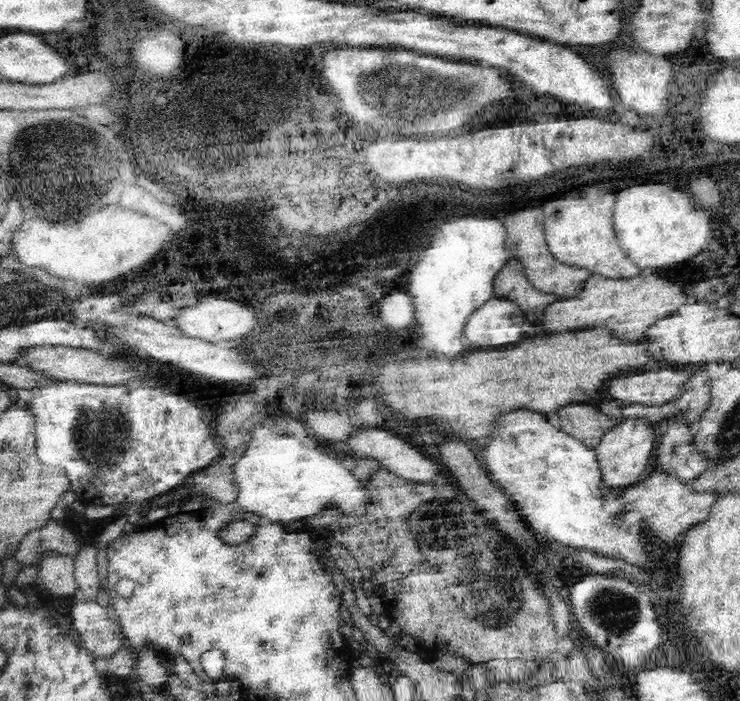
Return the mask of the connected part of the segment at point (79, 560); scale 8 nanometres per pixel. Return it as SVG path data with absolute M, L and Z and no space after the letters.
M96 544L82 548L76 554L76 568L74 568L74 582L78 586L78 590L74 592L76 602L96 602L96 594L98 594L98 586L102 584L98 578L98 560L96 560L98 548Z

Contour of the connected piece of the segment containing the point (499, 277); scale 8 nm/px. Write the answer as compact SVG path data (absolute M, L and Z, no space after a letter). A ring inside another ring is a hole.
M512 258L504 264L504 268L496 274L494 284L496 284L494 298L510 300L510 302L518 304L524 310L528 322L540 320L540 316L544 314L544 308L558 300L558 296L538 292L528 282L526 272L524 272L524 264L518 258Z

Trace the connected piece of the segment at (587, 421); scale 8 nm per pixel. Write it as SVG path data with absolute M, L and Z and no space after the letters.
M592 404L566 406L560 410L560 414L564 418L562 430L592 450L596 444L600 444L600 438L604 436L604 432L618 426L618 420L608 418L604 412L600 412L600 408Z

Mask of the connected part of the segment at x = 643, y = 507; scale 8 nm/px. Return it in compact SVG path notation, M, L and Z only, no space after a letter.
M654 470L652 476L644 482L620 490L618 498L624 502L624 512L634 510L642 514L642 526L646 530L646 536L664 544L672 544L680 538L680 534L690 532L696 524L702 524L708 518L712 504L718 500L712 494L696 494L692 492L690 484L680 484L678 480L672 480L658 470Z

